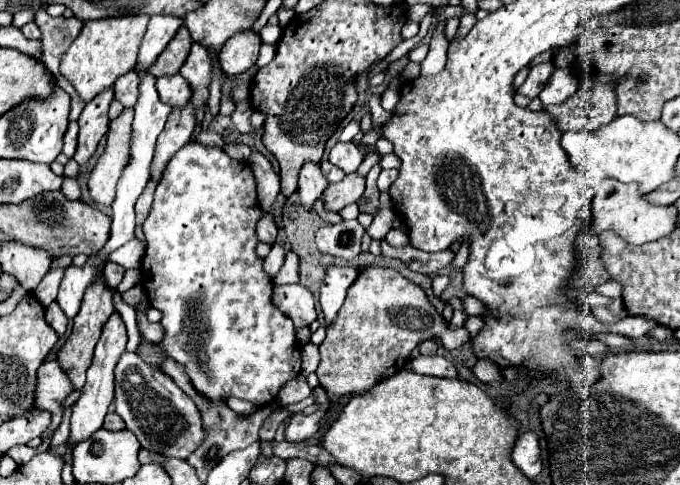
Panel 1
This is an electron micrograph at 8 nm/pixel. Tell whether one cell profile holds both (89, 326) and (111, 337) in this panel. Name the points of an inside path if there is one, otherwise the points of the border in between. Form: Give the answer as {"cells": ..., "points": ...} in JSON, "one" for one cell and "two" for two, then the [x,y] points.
{"cells":"two","points":[[82,390],[86,383],[87,369],[91,366],[94,350],[99,342],[103,327],[111,318],[111,315],[116,312]]}

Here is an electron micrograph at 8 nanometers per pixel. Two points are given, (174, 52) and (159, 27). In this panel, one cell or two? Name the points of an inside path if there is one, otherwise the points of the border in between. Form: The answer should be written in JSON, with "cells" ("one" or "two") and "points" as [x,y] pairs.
{"cells":"two","points":[[146,68],[153,64],[153,61],[165,50],[165,47],[167,47],[171,39],[177,34],[177,31],[183,26]]}

